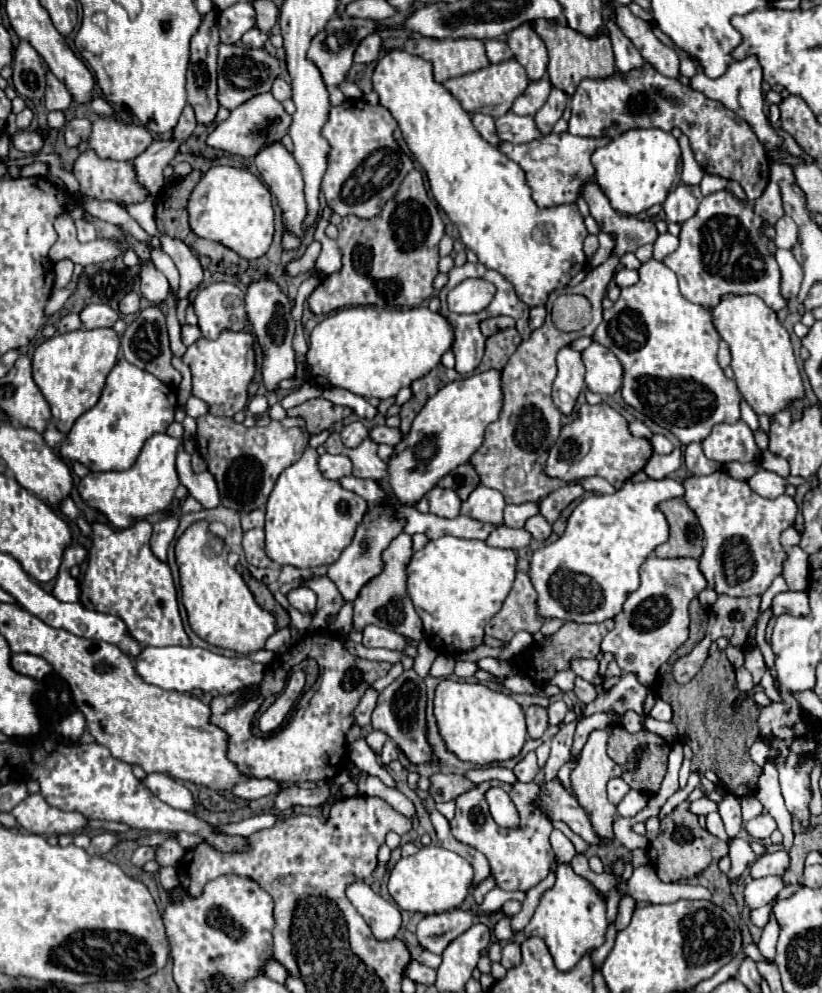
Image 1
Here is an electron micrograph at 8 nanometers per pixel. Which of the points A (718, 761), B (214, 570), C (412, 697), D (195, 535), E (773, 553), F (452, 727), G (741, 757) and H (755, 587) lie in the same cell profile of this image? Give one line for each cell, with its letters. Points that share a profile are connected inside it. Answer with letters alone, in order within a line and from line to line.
A G
B D
C
E H
F

